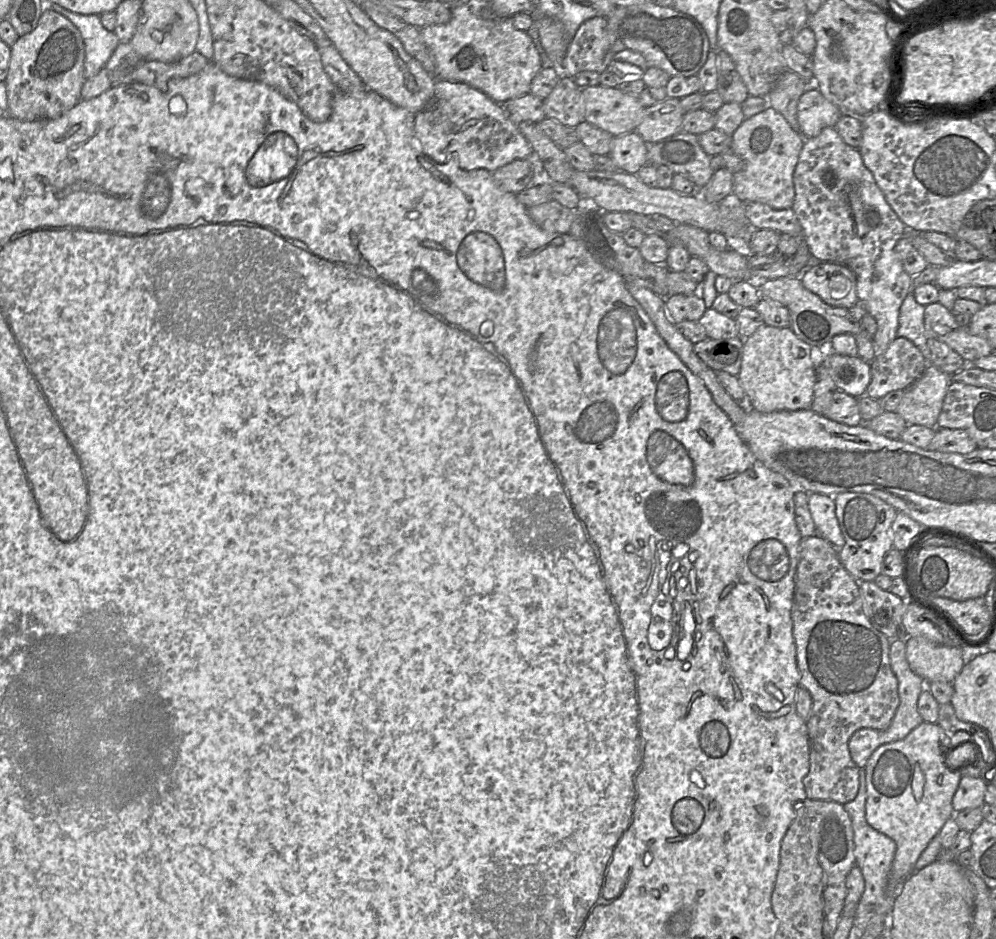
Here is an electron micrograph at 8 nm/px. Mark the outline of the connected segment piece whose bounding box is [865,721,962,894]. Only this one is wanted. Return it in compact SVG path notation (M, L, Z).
M923 721L904 739L879 746L866 766L866 820L871 827L896 843L888 885L898 894L905 880L914 873L921 853L939 834L945 822L955 816L953 796L962 777L946 764L942 751L943 729Z

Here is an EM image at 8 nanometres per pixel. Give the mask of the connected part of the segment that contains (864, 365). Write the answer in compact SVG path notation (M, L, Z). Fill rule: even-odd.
M826 351L821 362L829 369L838 390L856 398L866 394L871 381L870 363L859 356L845 356Z

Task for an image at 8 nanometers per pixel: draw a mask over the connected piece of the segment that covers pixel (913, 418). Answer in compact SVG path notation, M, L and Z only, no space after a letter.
M928 364L919 379L904 391L896 412L908 425L937 428L951 376Z

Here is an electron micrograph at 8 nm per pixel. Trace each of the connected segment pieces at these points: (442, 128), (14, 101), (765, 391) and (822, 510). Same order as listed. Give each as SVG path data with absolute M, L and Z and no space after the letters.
M436 79L433 97L415 114L414 132L426 156L440 164L456 163L467 171L485 169L492 173L514 160L527 159L533 153L503 105L461 82Z
M46 9L36 28L19 36L11 46L8 74L5 79L7 114L21 121L55 119L81 100L86 81L85 46L79 29L65 16Z
M763 325L744 339L738 380L750 409L762 413L809 409L816 380L811 346L798 338L790 327Z
M810 493L809 510L816 527L816 535L826 539L835 548L845 544L835 511L834 498L824 494Z

